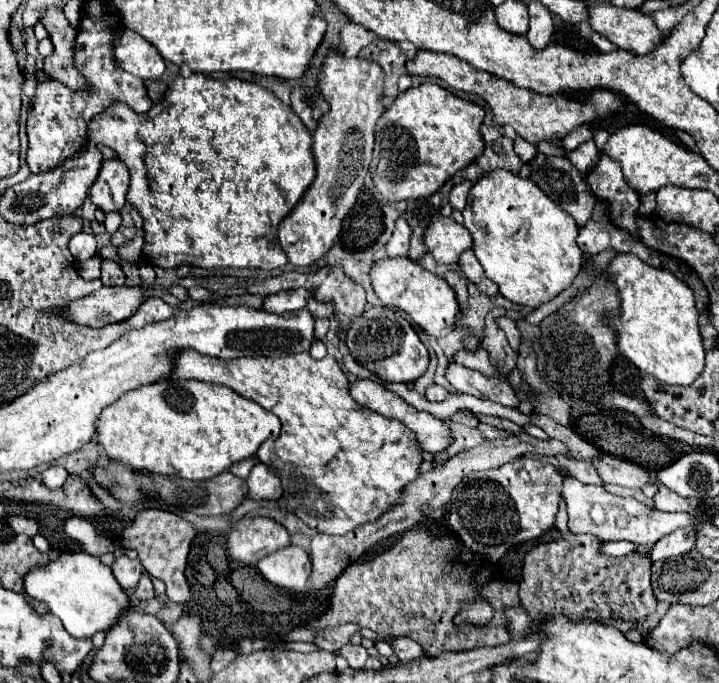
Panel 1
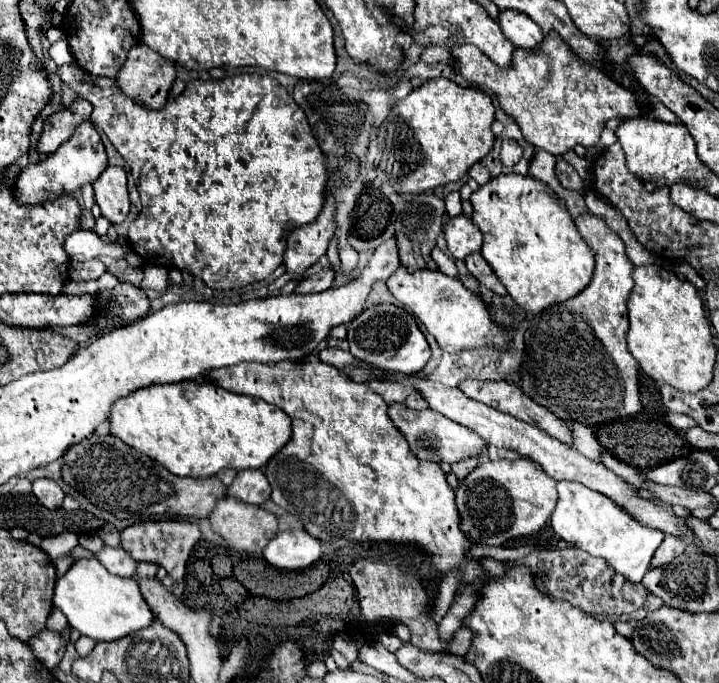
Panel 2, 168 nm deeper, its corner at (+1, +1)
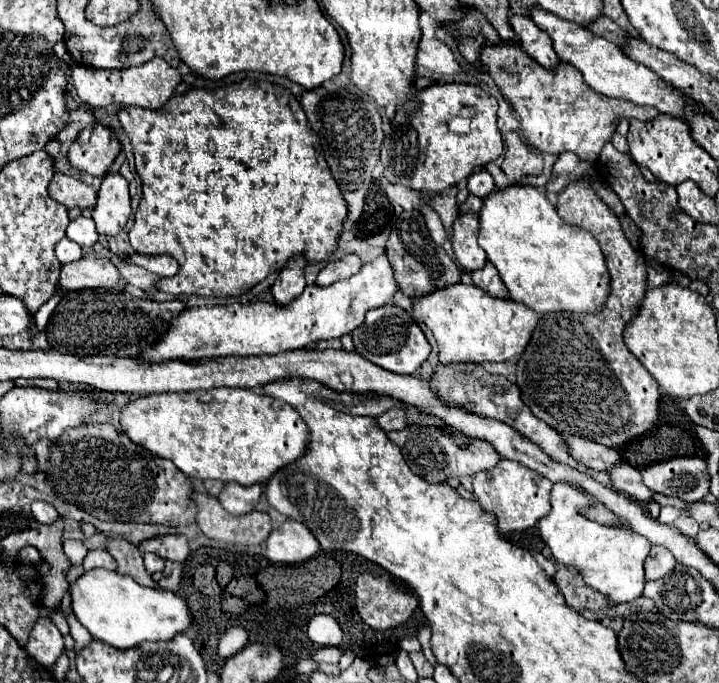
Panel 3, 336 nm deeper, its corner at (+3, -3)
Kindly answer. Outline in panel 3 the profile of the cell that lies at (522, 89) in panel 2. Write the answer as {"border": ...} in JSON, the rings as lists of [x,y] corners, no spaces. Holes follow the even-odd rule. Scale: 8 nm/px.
{"border":[[[518,45],[484,47],[480,51],[480,65],[486,67],[504,99],[508,99],[518,113],[522,139],[540,153],[560,155],[562,151],[572,151],[582,161],[594,163],[622,117],[642,121],[658,117],[658,109],[648,105],[638,106],[626,99],[612,99],[596,93],[590,85],[584,85],[584,79],[574,65],[564,61],[550,69],[538,65]]]}

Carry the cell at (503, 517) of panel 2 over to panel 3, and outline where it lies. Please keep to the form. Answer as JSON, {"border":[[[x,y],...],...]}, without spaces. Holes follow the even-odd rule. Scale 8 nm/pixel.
{"border":[[[502,459],[494,469],[474,475],[474,499],[486,513],[496,517],[500,533],[536,527],[538,521],[550,513],[550,489],[552,483],[546,477],[510,459]]]}

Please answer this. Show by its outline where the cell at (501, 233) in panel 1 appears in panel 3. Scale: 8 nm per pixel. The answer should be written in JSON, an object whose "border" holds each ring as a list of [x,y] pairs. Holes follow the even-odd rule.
{"border":[[[508,185],[506,189],[498,189],[492,195],[484,197],[484,205],[480,209],[480,235],[478,243],[486,251],[488,261],[498,269],[504,285],[510,291],[510,299],[524,303],[536,313],[544,315],[550,311],[598,311],[608,297],[608,269],[598,247],[598,241],[588,235],[584,229],[568,225],[556,211],[556,207],[548,201],[546,191],[530,185]]]}

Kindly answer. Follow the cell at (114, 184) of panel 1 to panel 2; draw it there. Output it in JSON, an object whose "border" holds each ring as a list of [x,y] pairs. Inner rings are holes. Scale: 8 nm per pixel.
{"border":[[[108,167],[94,183],[96,203],[112,225],[122,223],[130,211],[130,199],[126,189],[126,171],[122,167]]]}

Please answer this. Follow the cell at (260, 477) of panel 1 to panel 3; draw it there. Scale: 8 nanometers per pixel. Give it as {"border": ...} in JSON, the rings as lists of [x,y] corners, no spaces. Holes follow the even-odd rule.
{"border":[[[226,483],[226,487],[218,495],[218,501],[232,515],[246,515],[254,511],[256,503],[260,501],[260,495],[262,495],[262,485],[244,487],[236,483]]]}

